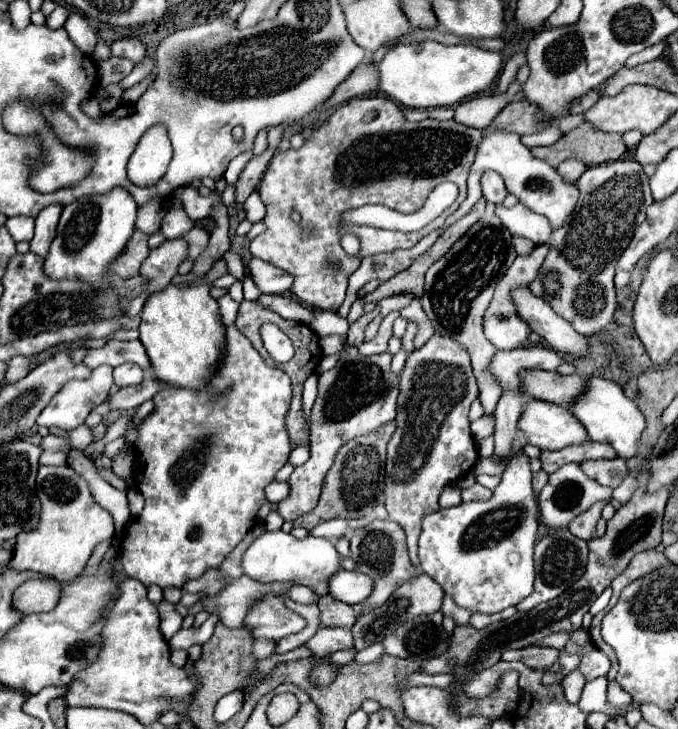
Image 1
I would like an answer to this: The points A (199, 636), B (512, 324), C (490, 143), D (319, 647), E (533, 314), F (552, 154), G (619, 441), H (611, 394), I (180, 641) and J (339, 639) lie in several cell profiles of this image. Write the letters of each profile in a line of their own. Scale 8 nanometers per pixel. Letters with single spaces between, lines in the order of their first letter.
A I
B
C
D J
E
F
G H

